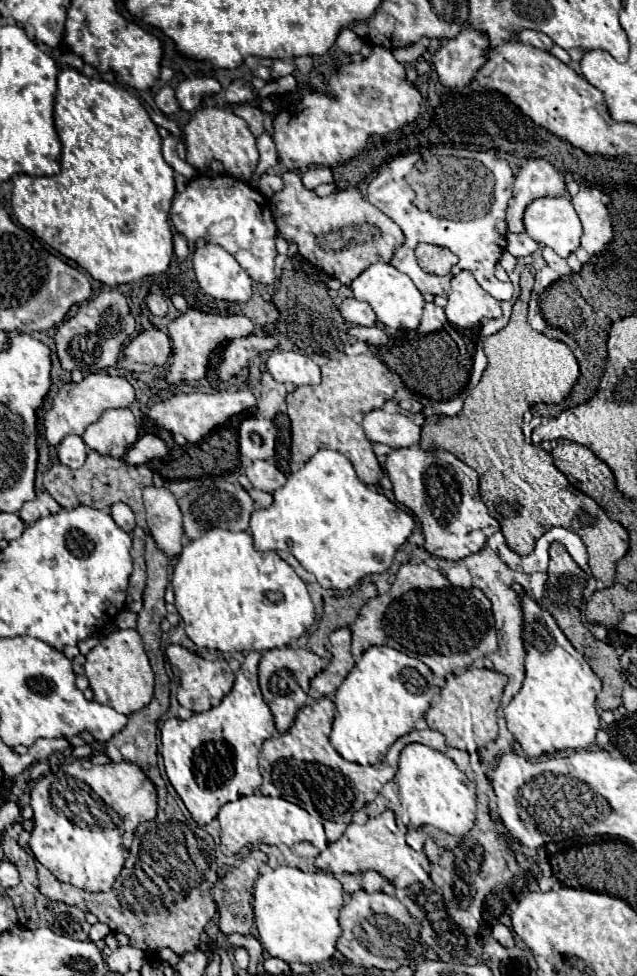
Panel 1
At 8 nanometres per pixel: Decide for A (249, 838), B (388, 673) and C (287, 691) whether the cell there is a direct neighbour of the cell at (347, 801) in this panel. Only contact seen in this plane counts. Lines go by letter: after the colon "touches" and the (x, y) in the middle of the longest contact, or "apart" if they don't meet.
A: touches (280, 798)
B: touches (352, 761)
C: touches (294, 719)

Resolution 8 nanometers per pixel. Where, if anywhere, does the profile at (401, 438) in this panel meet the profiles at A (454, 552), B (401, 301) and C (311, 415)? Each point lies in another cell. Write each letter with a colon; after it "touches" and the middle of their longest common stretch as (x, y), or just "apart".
A: touches (405, 447)
B: apart
C: touches (362, 425)

